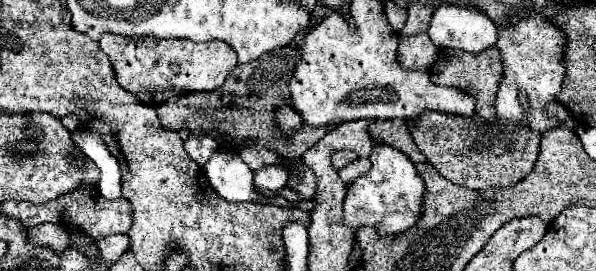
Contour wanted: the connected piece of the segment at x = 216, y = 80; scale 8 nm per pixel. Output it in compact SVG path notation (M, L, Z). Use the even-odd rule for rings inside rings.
M102 34L100 48L110 58L118 84L146 106L158 106L190 92L212 92L224 84L226 76L238 64L236 52L220 40L196 44L190 40L128 40L114 34Z

